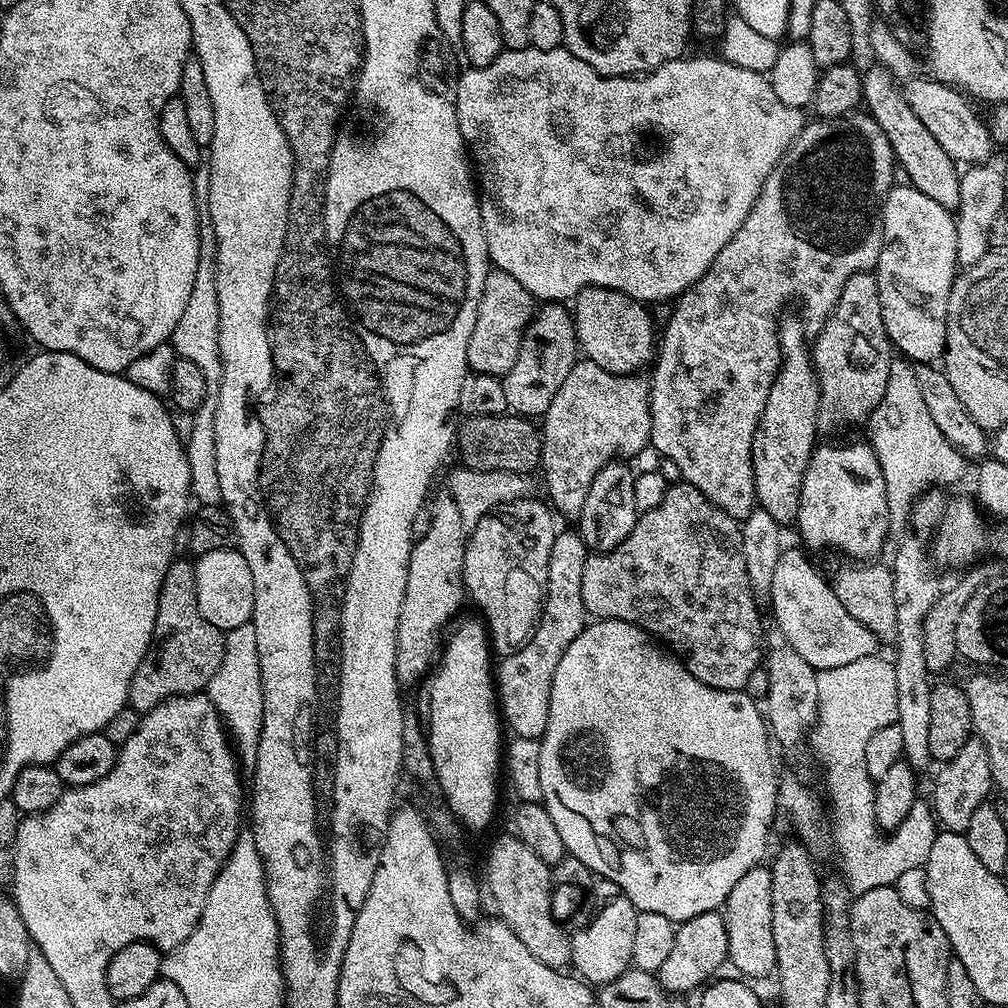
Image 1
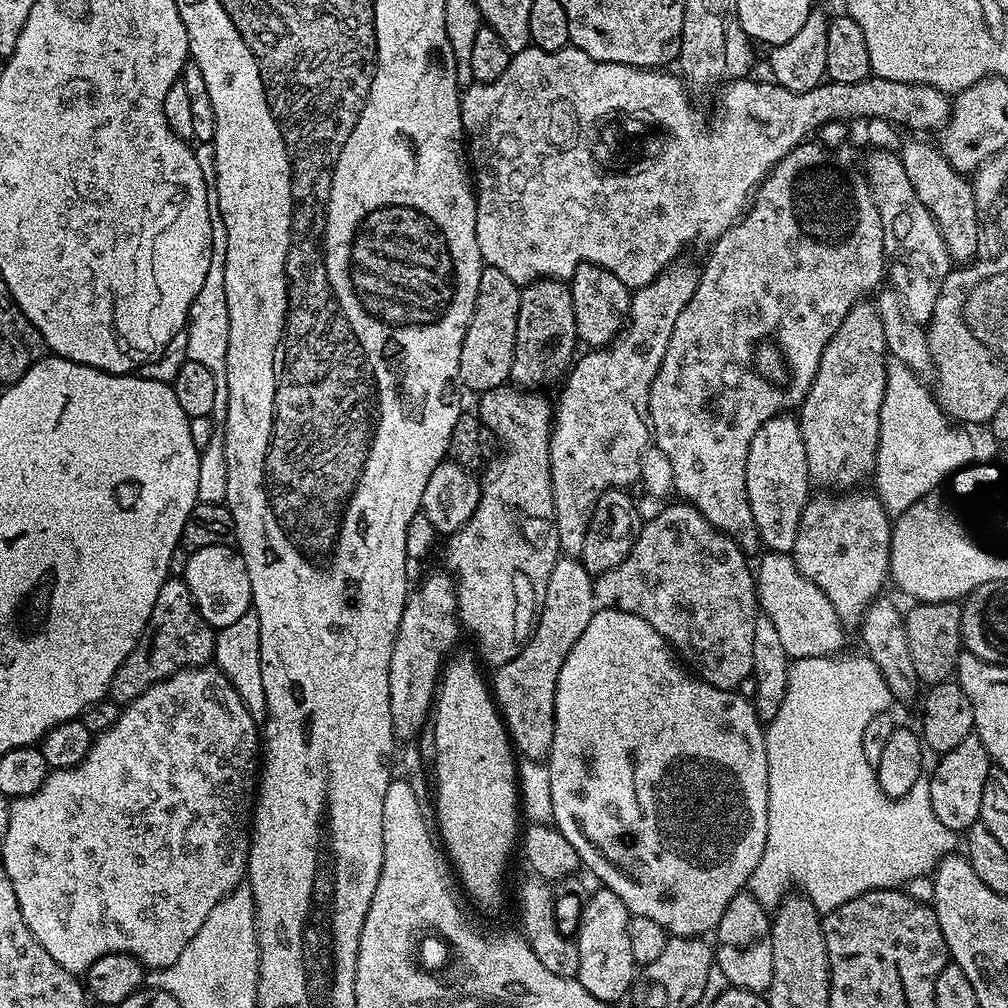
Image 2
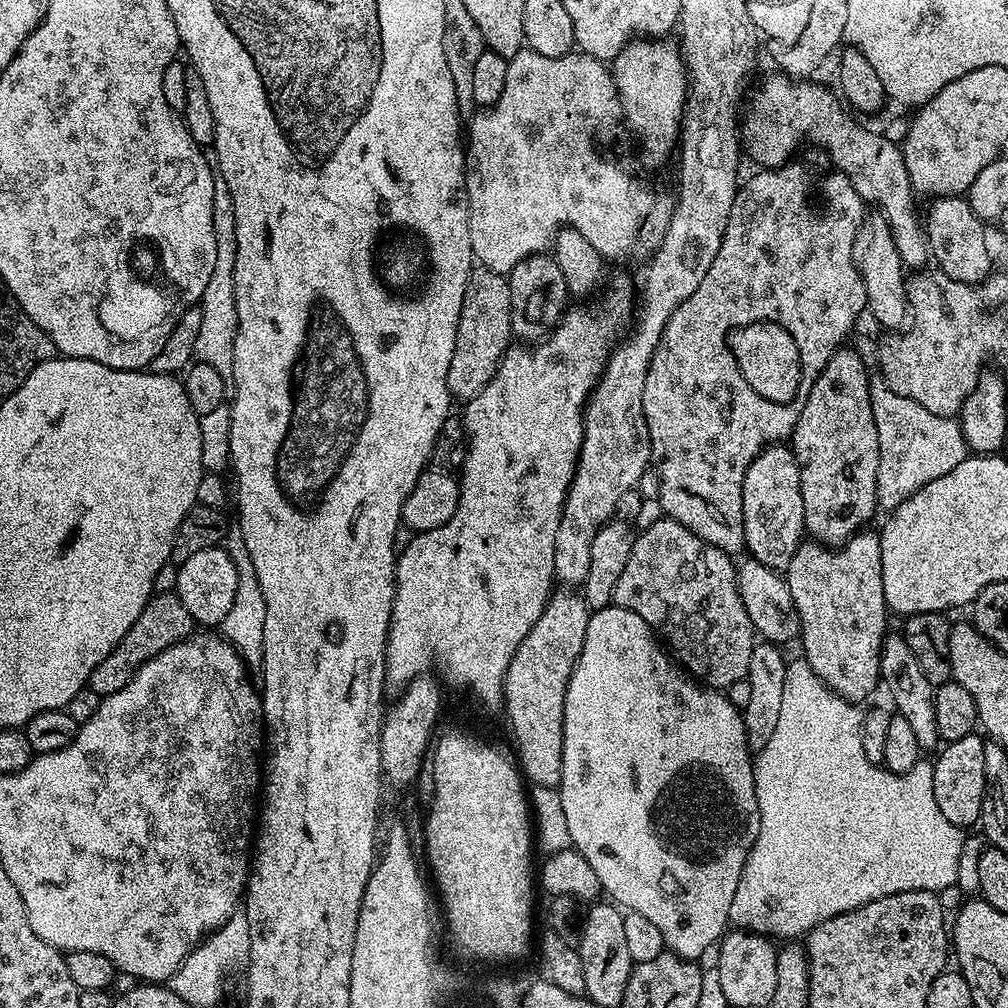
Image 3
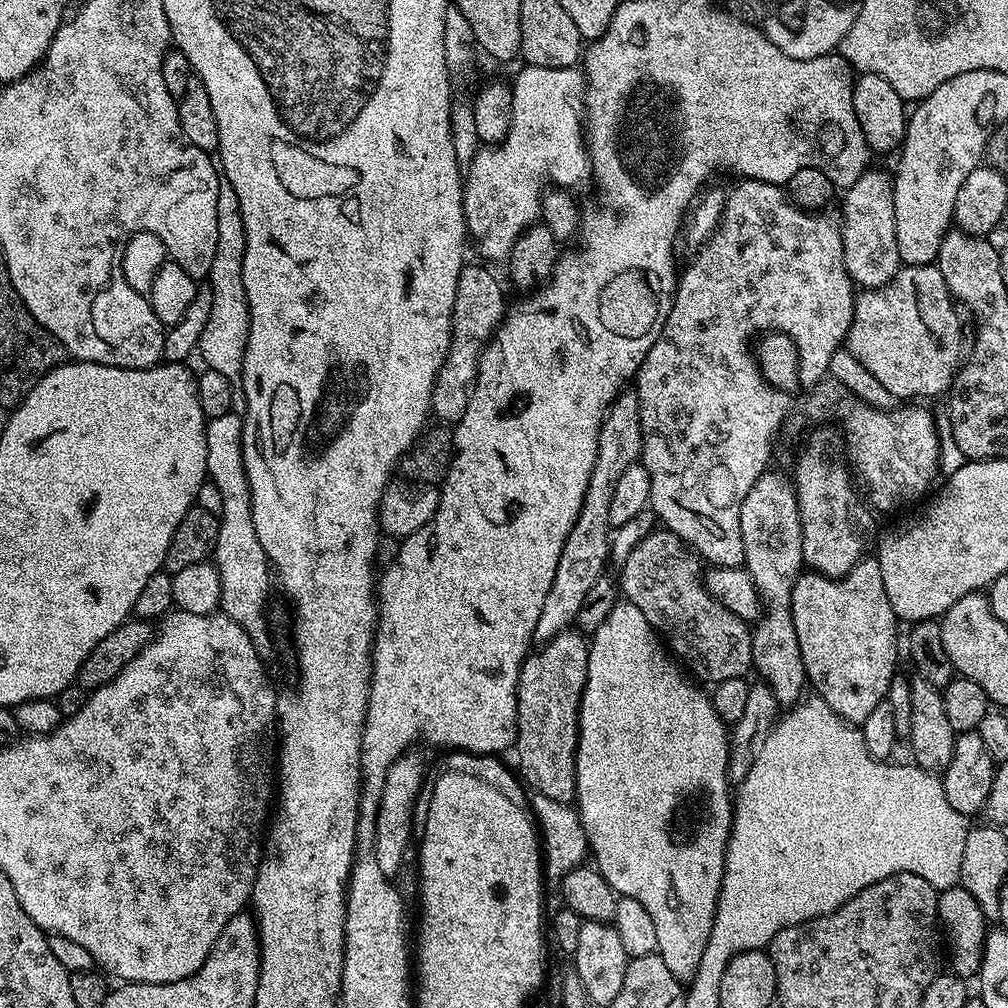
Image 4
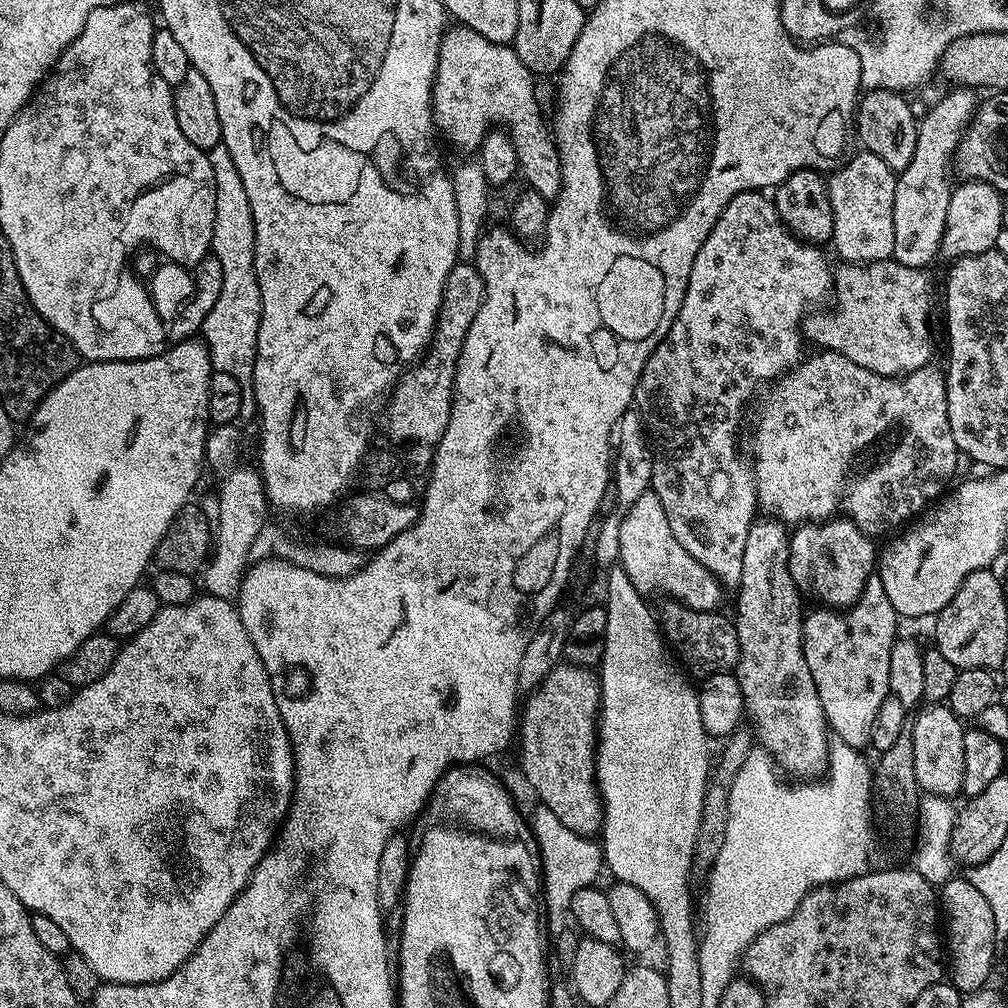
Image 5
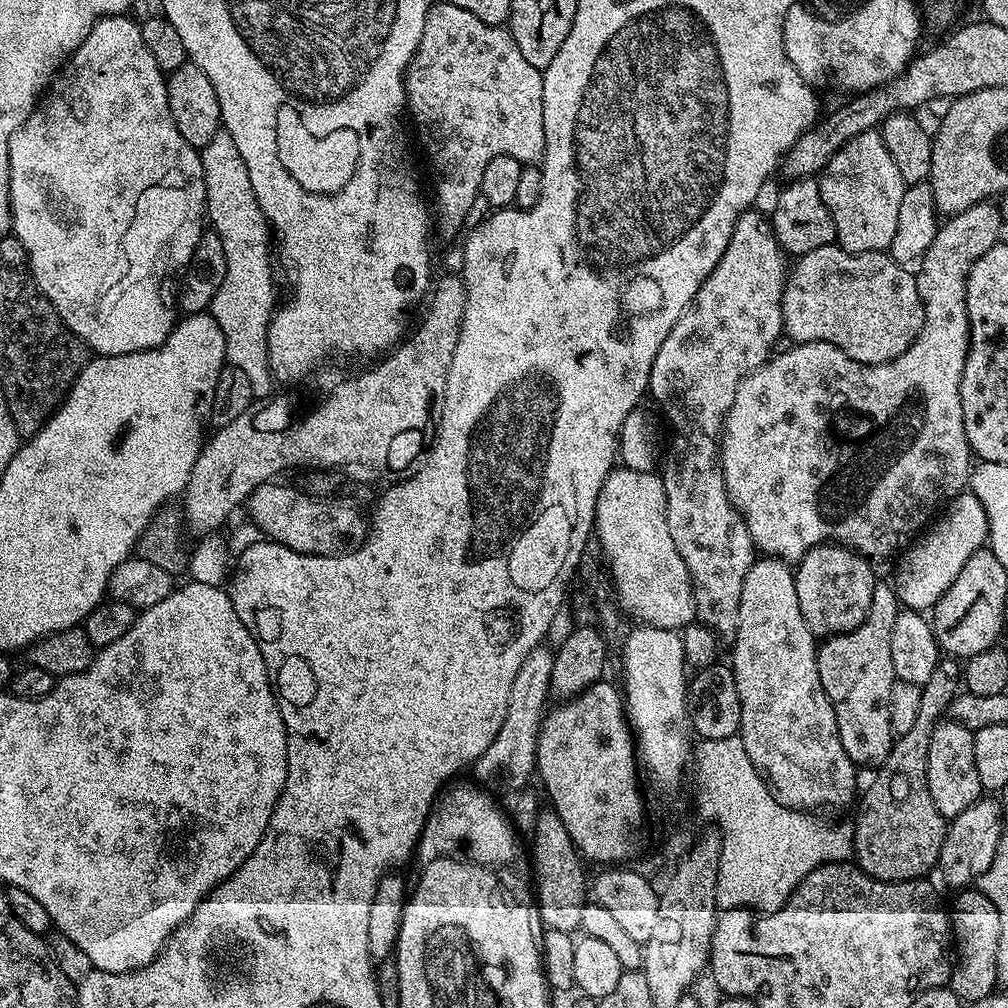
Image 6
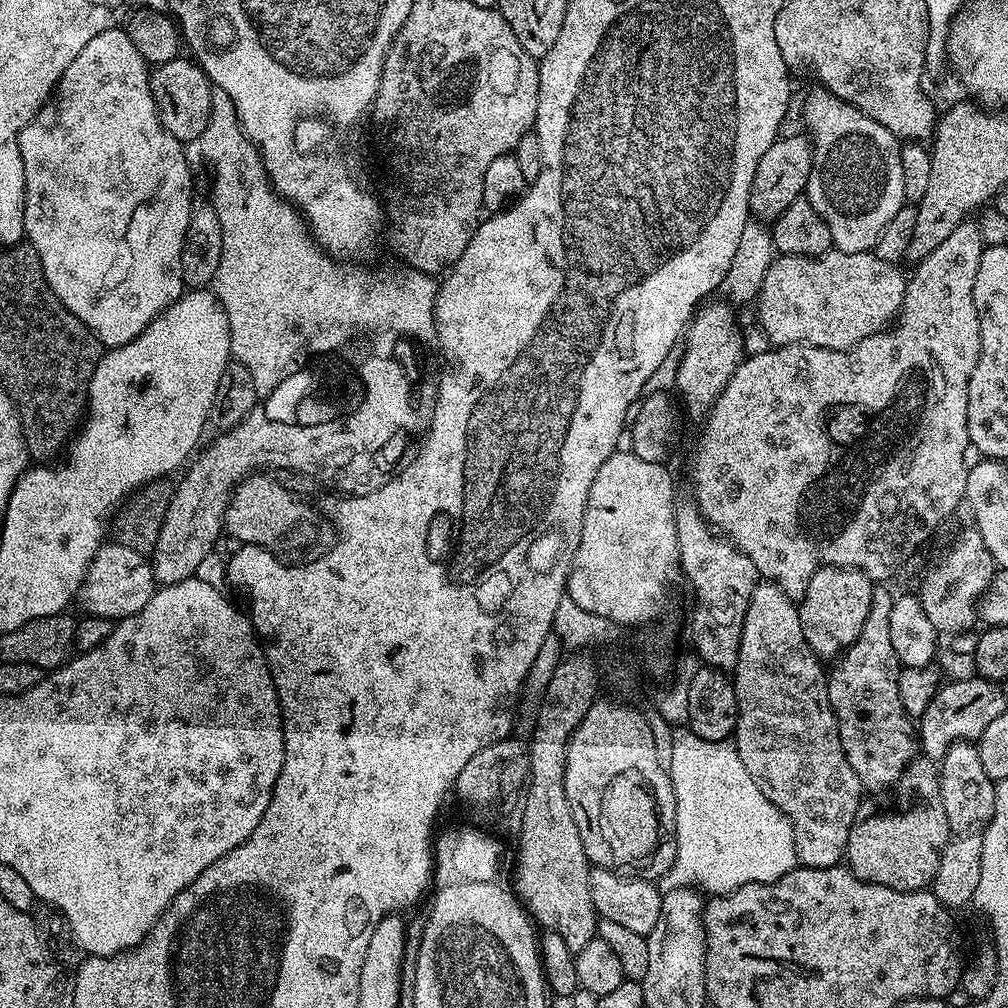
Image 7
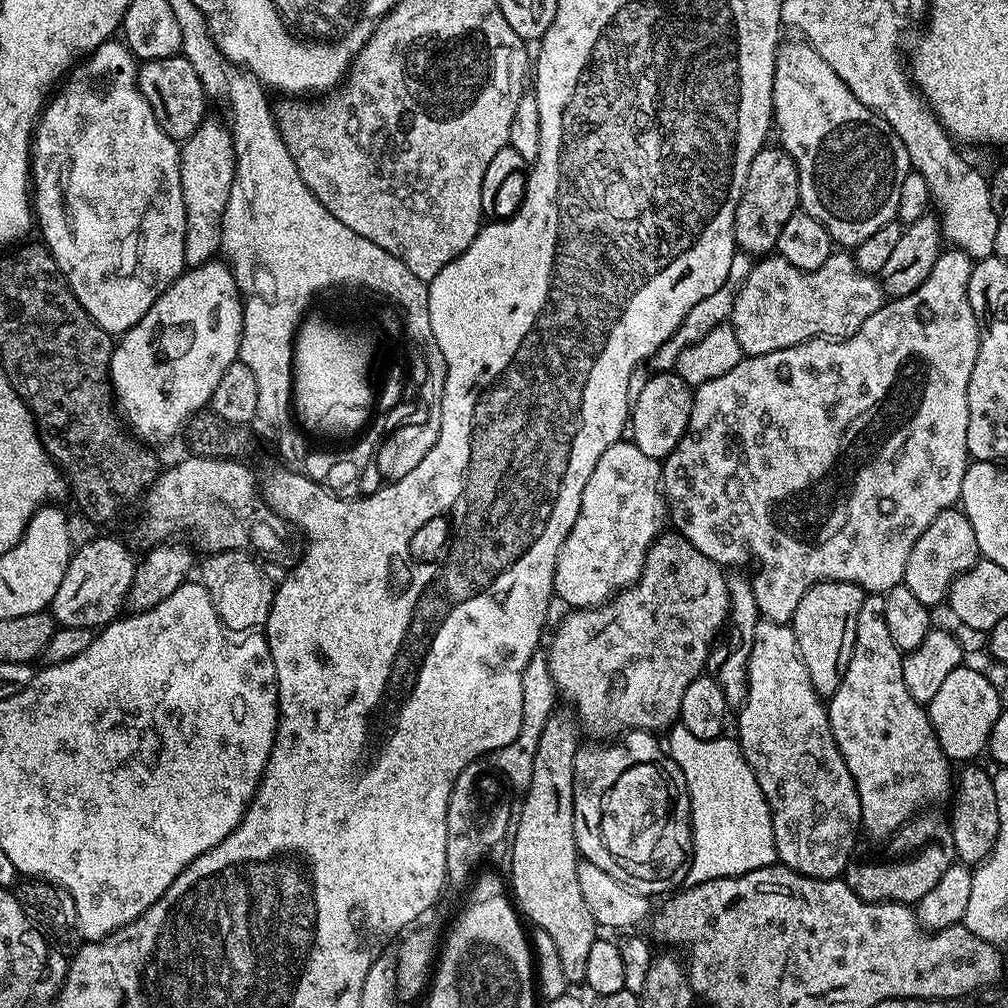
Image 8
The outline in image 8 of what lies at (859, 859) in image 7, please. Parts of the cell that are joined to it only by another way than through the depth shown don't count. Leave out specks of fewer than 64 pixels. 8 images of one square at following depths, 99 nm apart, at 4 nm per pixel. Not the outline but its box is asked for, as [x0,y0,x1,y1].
[842,814,957,906]

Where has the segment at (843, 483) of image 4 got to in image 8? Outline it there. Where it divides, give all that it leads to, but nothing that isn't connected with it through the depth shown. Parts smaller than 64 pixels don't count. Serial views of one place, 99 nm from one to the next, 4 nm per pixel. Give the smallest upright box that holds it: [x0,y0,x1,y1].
[790,580,865,698]

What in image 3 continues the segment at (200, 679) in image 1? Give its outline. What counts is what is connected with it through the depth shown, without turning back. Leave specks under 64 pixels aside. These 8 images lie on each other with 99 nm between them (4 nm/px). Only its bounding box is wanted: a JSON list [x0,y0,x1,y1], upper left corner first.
[87,591,194,698]

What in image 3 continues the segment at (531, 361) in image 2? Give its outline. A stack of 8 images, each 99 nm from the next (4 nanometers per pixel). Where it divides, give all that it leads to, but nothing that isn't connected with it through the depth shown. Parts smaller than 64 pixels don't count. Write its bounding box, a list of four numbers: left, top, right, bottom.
[507,254,570,342]

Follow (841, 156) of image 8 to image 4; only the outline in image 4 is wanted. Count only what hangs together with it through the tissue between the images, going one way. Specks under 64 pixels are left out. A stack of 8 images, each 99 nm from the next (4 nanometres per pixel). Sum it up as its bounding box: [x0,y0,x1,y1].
[840,172,901,289]

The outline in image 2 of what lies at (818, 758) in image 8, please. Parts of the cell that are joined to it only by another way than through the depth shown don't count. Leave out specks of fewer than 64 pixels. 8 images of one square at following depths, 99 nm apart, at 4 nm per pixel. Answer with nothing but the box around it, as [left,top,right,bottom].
[746,414,810,553]

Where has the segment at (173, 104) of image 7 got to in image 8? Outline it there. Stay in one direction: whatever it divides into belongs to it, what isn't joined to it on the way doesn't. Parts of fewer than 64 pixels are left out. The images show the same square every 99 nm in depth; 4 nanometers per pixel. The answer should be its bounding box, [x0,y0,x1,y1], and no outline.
[136,54,210,142]

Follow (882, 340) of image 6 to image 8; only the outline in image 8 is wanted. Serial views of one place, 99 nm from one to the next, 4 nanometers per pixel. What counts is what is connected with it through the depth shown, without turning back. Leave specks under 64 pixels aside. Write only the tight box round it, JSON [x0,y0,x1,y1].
[730,250,886,356]

